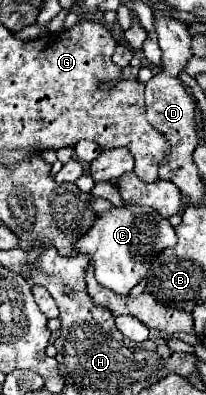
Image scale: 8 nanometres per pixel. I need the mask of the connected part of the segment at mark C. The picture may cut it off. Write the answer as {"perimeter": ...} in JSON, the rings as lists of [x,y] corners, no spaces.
{"perimeter":[[[122,205],[96,215],[96,223],[92,223],[90,231],[76,241],[76,249],[90,255],[90,263],[94,265],[100,285],[120,295],[128,295],[130,289],[148,273],[152,259],[174,245],[174,235],[174,227],[158,211],[144,205]]]}

